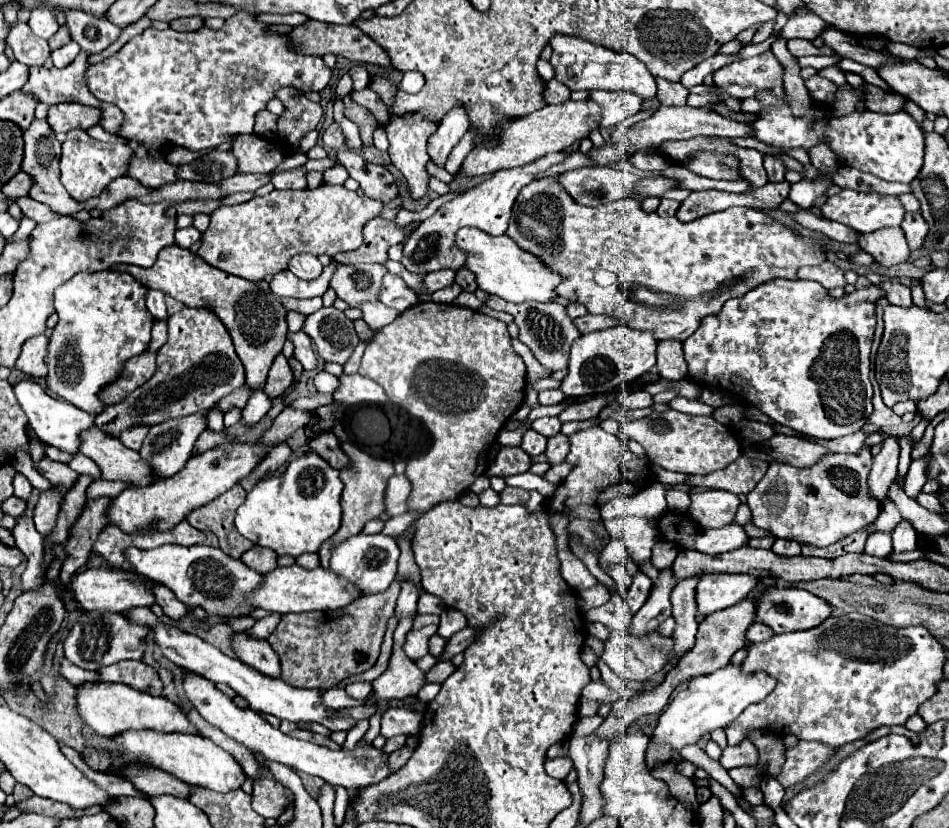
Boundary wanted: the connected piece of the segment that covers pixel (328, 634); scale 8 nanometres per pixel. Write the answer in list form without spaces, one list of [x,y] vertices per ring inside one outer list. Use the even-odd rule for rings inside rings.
[[[394,580],[384,592],[360,596],[348,608],[308,614],[282,616],[276,630],[266,638],[280,656],[282,678],[296,688],[314,688],[326,692],[342,680],[372,668],[380,656],[386,622],[394,614],[400,582]]]

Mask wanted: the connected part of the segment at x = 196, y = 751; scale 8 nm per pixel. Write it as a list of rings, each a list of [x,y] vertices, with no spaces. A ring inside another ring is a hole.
[[[144,730],[144,732],[124,732],[124,736],[116,736],[112,740],[130,754],[146,754],[156,768],[174,774],[176,778],[180,778],[190,786],[202,786],[214,792],[230,792],[238,790],[246,780],[240,764],[226,750],[222,750],[220,746],[202,736],[160,734]]]

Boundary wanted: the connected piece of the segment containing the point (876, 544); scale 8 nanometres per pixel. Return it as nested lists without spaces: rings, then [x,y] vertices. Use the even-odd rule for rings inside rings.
[[[872,532],[872,534],[868,534],[864,552],[870,554],[870,556],[886,558],[892,552],[892,538],[890,538],[890,534],[886,534],[886,532]]]

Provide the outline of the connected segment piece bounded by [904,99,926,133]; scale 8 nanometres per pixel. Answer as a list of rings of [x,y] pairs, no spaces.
[[[906,100],[904,104],[904,110],[908,112],[918,123],[919,128],[922,130],[924,133],[923,129],[923,120],[925,119],[925,112],[917,106],[914,102],[911,100]]]

